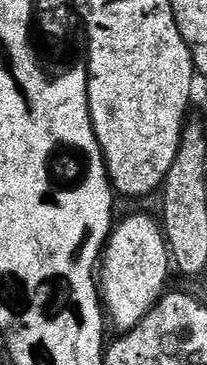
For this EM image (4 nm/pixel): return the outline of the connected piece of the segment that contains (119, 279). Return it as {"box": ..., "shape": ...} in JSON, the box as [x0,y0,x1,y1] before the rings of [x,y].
{"box":[100,212,172,331],"shape":[[[138,212],[119,222],[111,232],[105,249],[103,250],[102,264],[100,267],[100,285],[106,311],[110,320],[120,331],[134,329],[142,321],[148,311],[167,290],[168,273],[172,271],[172,262],[169,255],[169,246],[166,244],[165,232],[159,220]]]}

